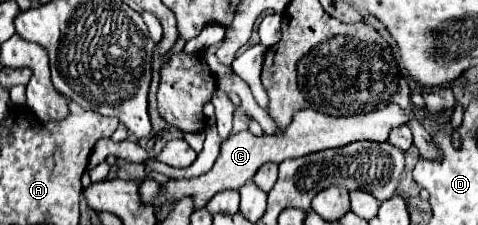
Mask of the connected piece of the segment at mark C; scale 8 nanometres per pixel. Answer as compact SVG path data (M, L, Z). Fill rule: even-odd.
M388 105L386 109L380 109L380 111L374 111L374 113L352 115L352 117L330 117L330 115L312 111L312 109L304 109L304 111L294 113L290 127L282 133L256 137L250 131L240 131L240 133L230 135L228 139L222 141L220 155L218 155L214 167L200 177L168 179L166 183L160 183L160 181L154 181L152 177L146 177L140 183L140 199L142 199L144 205L152 205L156 209L156 207L162 207L164 203L176 203L184 197L192 197L194 209L202 209L214 197L214 193L220 193L220 191L226 191L226 189L240 189L268 161L282 163L284 159L296 159L296 157L304 157L304 155L324 151L324 149L338 149L338 147L350 145L354 141L382 143L382 141L388 141L388 135L390 135L392 129L396 129L400 125L408 125L412 119L416 119L416 121L432 119L436 125L444 125L444 123L450 123L452 113L454 113L454 107L444 109L442 113L440 111L428 113L424 107L410 107L408 111L404 111L398 105Z

